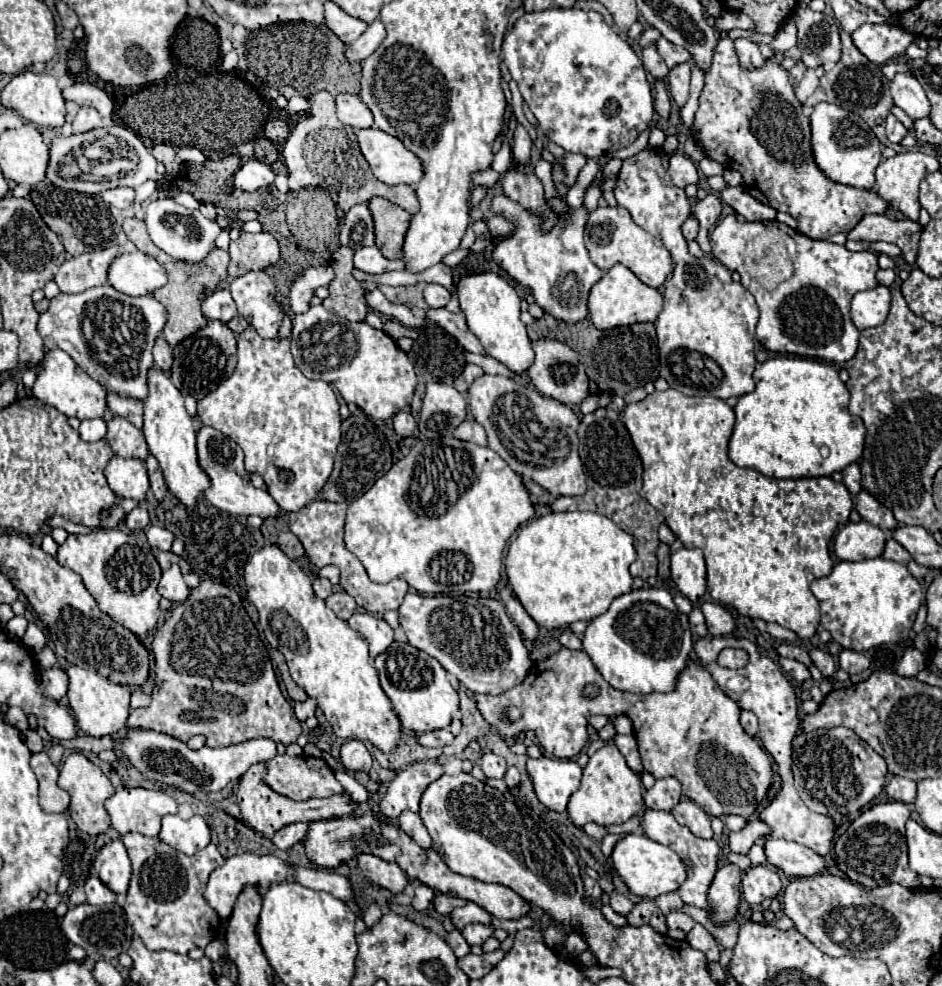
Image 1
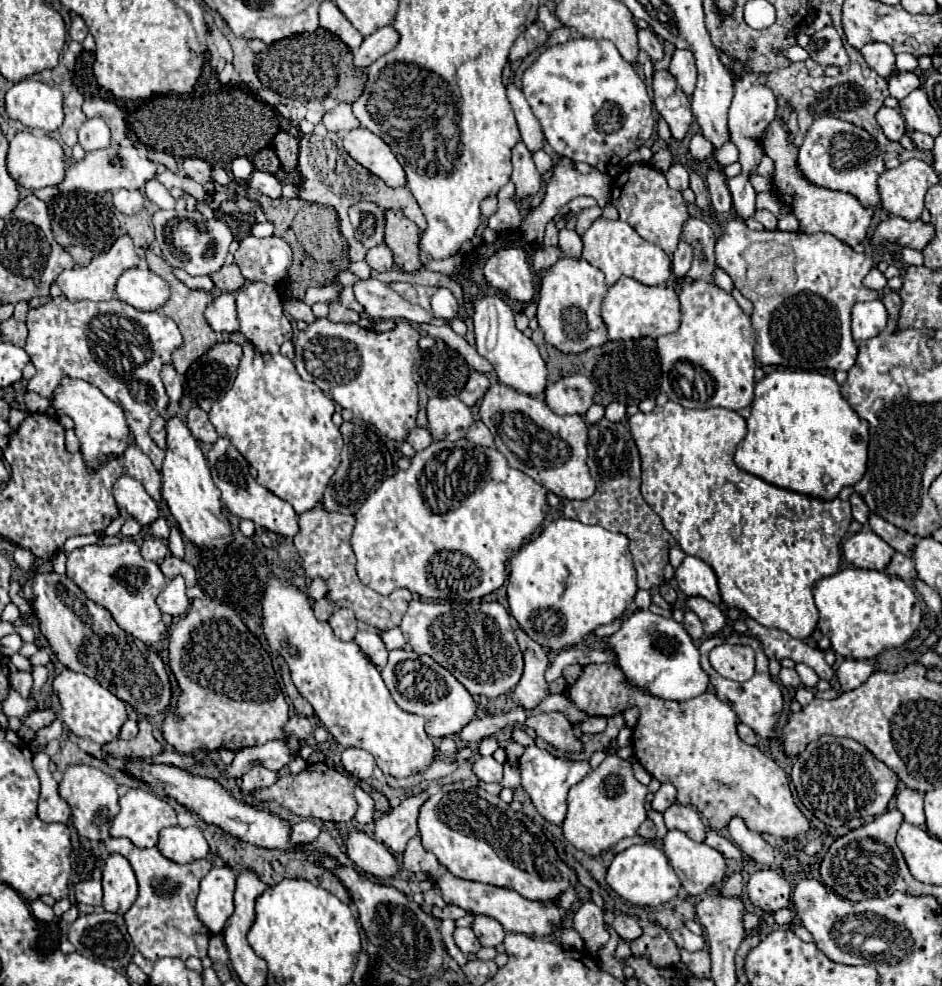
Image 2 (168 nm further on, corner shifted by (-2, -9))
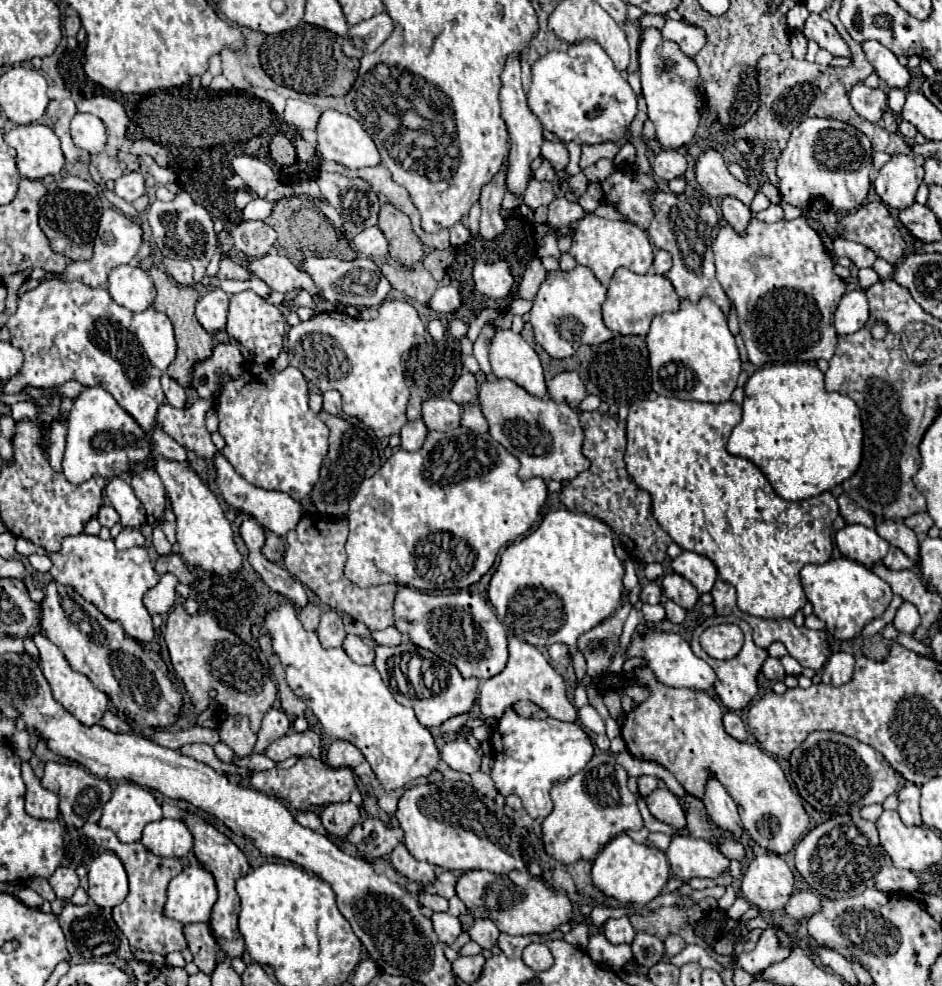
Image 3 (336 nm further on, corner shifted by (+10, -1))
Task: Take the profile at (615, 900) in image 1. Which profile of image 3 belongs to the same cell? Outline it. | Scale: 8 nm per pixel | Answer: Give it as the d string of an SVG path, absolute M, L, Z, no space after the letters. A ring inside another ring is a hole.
M622 916L622 918L610 918L610 920L604 924L602 932L604 932L604 936L606 936L612 944L622 944L622 942L630 944L630 942L634 940L634 934L636 934L634 928L632 928L632 924L630 924L630 920L628 920L626 916Z

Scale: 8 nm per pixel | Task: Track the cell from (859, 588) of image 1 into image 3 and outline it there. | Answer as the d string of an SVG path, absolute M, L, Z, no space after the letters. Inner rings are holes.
M850 558L828 560L826 564L808 564L800 572L802 588L808 602L814 608L814 614L826 624L826 630L836 640L854 640L862 630L876 618L880 618L890 606L894 594L888 582L876 576L870 568Z

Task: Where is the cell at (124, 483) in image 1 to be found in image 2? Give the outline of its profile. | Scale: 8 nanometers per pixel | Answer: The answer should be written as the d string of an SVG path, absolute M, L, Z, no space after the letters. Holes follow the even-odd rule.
M124 474L116 480L114 498L116 498L116 504L120 508L124 508L132 518L136 518L138 524L142 524L142 526L152 524L160 514L156 502L148 496L144 486L128 474Z

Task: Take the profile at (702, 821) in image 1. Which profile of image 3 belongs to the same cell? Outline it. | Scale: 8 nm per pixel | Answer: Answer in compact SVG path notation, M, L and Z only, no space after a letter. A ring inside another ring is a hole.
M668 788L654 790L650 796L646 796L646 804L654 818L658 818L674 828L680 828L686 824L684 812L680 808L680 800Z

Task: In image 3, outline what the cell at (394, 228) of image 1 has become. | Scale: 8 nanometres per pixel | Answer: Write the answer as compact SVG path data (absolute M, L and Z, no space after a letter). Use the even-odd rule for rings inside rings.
M382 204L378 228L388 238L388 244L390 244L388 254L394 262L406 268L414 268L416 264L422 262L424 258L422 242L412 232L410 218L406 214L396 210L392 204Z

